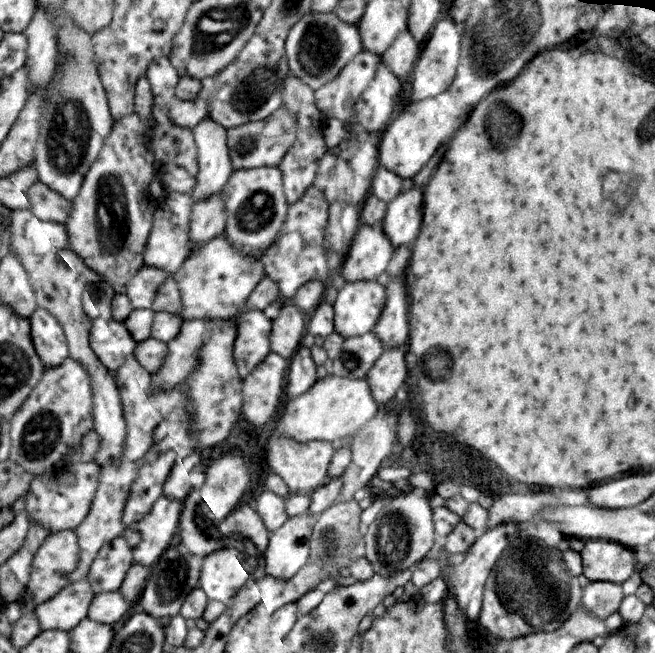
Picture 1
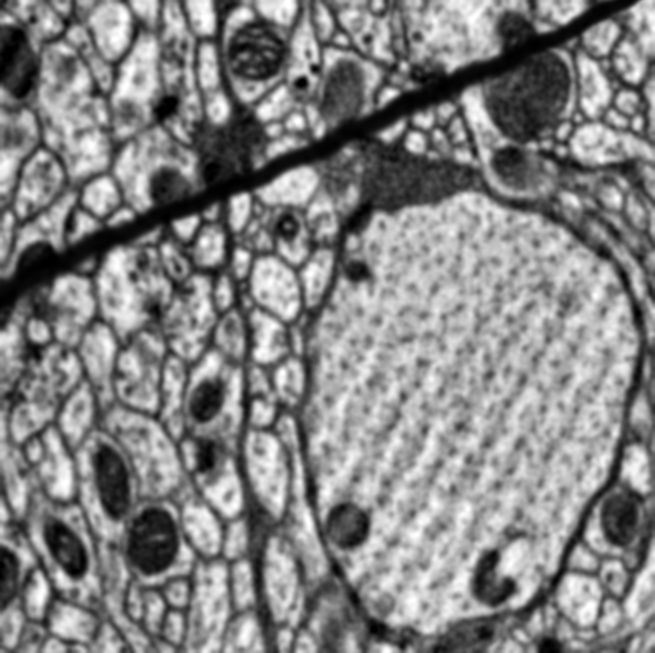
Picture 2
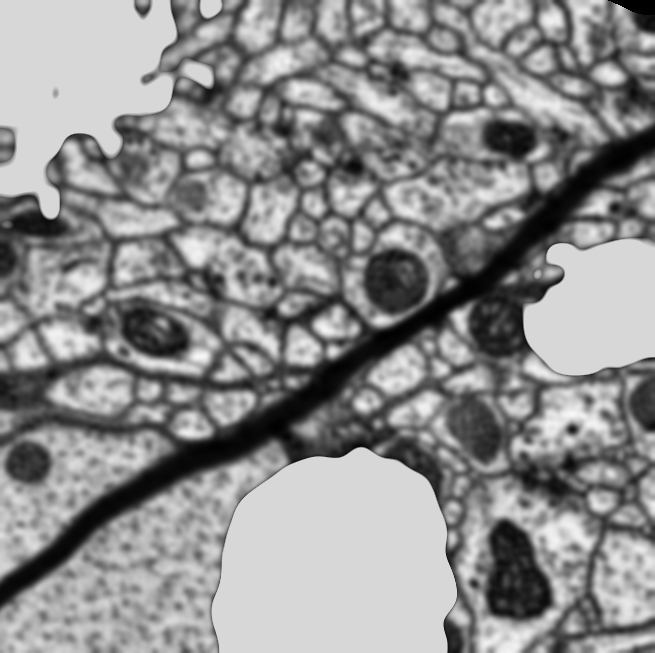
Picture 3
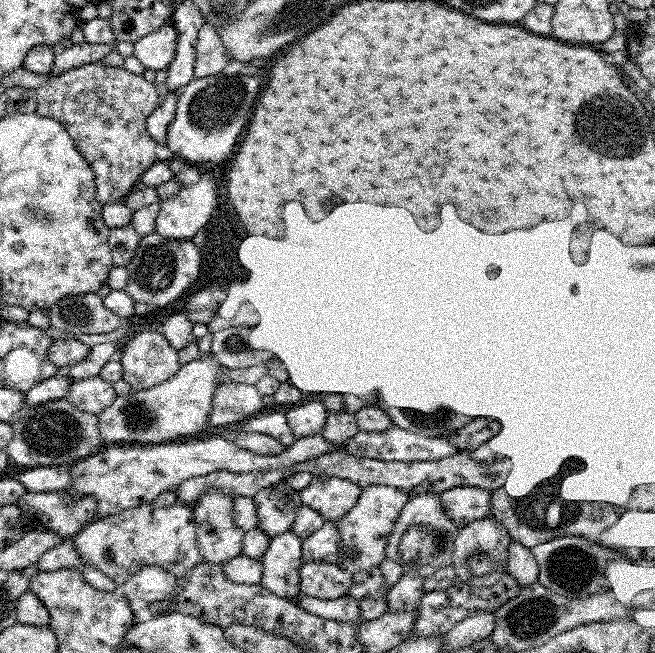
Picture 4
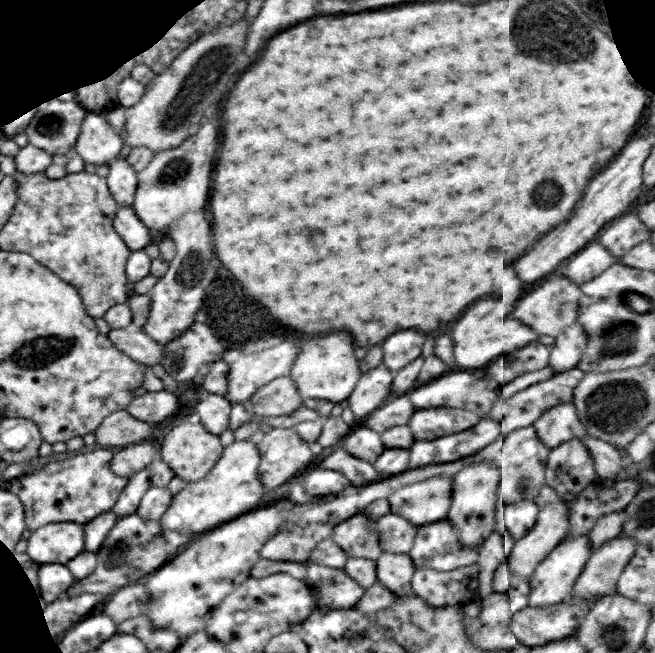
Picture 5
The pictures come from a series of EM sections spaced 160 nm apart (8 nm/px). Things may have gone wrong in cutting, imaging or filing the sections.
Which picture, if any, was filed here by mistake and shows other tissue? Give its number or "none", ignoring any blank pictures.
none

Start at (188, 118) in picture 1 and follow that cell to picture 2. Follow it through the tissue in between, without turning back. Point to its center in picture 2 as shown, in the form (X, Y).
(58, 471)

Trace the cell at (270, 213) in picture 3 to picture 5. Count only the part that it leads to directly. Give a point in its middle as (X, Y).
(471, 515)

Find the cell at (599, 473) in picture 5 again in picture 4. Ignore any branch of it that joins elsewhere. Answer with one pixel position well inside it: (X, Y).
(521, 566)

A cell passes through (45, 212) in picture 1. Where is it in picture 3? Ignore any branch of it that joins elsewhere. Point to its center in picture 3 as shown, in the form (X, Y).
(245, 102)

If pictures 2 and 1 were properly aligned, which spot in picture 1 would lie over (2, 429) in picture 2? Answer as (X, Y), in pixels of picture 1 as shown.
(151, 92)

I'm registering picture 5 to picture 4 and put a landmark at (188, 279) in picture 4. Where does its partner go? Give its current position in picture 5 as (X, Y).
(208, 355)

